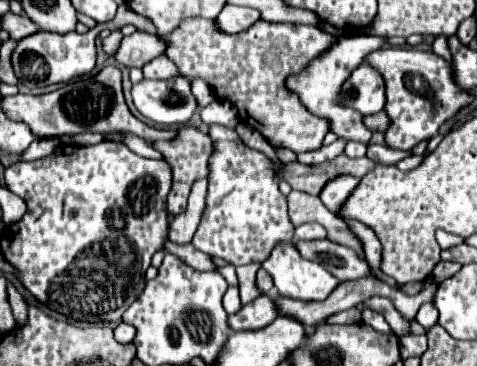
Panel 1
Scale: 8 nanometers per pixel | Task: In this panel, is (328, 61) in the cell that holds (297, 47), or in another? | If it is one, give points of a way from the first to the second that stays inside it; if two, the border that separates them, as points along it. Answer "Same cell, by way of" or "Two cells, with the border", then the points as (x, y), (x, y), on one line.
Two cells, with the border (286, 86), (286, 79), (293, 74), (302, 72), (308, 61), (314, 60), (319, 54), (326, 52), (331, 47), (331, 44), (335, 43), (335, 37)

